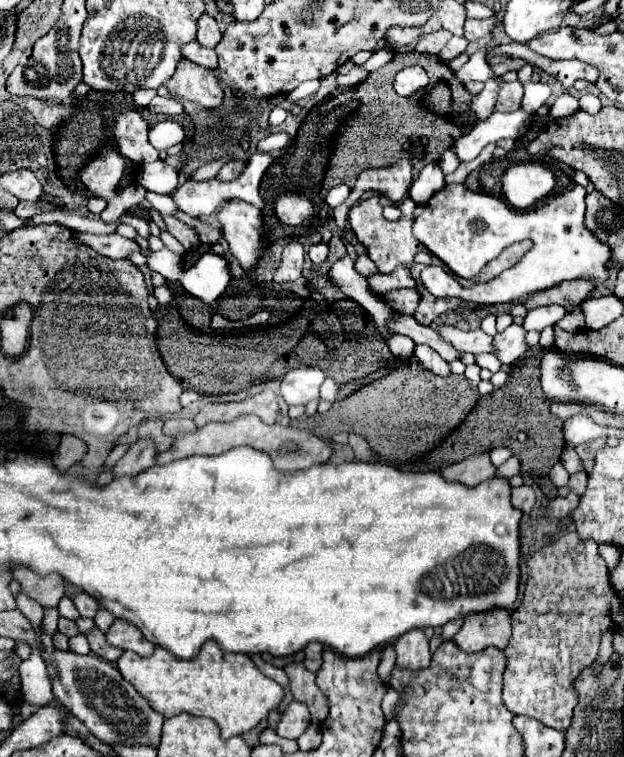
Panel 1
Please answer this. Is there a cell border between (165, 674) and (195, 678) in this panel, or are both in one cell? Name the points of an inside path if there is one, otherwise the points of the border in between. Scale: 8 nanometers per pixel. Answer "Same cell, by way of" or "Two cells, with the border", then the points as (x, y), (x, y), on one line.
Same cell, by way of (165, 675), (184, 670)

